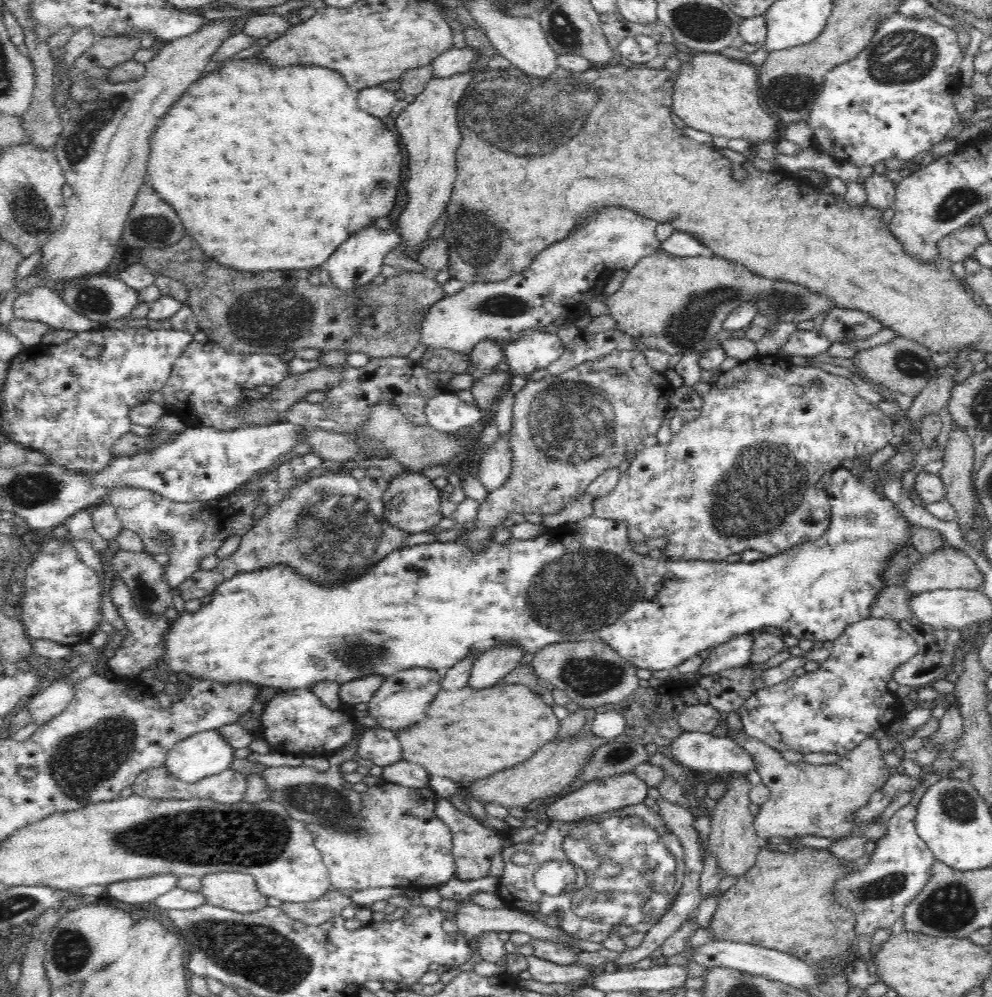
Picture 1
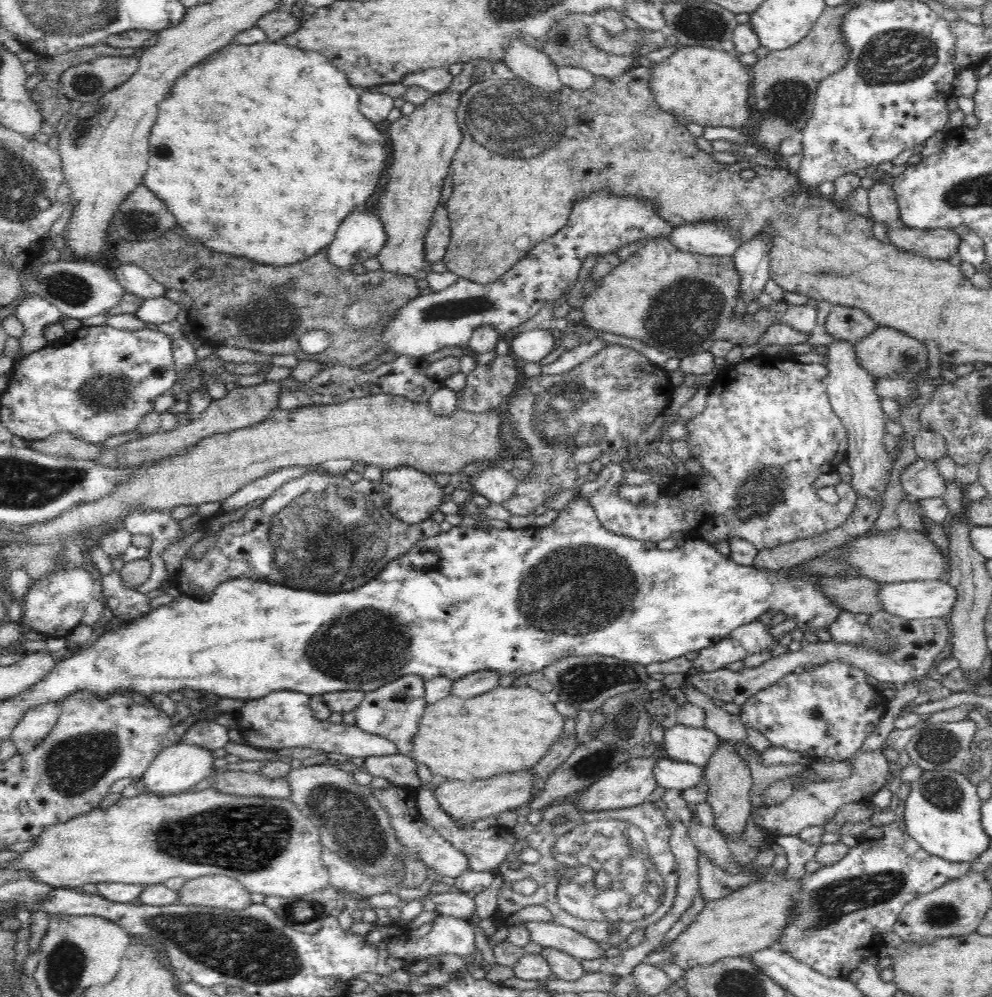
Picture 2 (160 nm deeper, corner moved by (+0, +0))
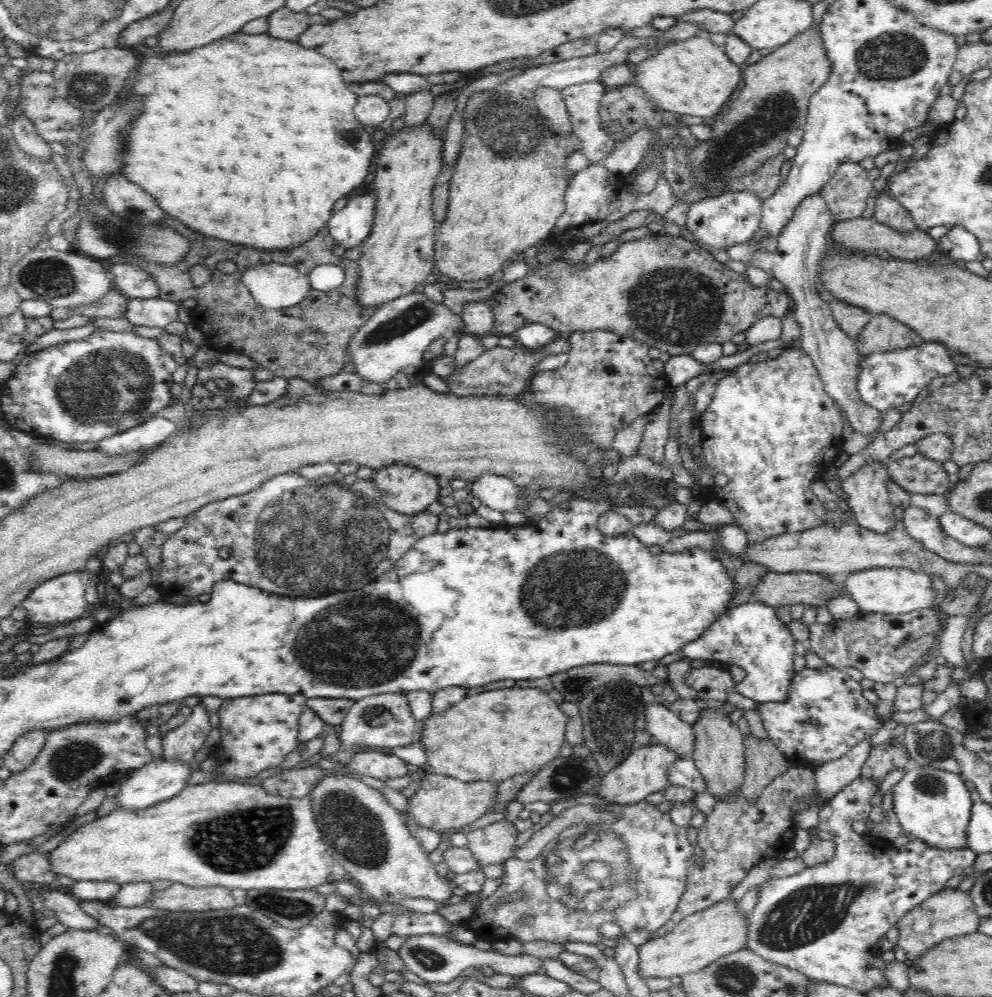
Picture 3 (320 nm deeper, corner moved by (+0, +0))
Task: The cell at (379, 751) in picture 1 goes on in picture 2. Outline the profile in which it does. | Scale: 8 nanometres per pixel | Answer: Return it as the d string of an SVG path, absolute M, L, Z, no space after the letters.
M281 690L250 700L235 713L238 730L248 745L268 752L277 752L282 748L310 747L364 759L370 755L386 756L398 753L397 746L391 740L364 732L355 724L316 720L312 716L311 698L309 694Z

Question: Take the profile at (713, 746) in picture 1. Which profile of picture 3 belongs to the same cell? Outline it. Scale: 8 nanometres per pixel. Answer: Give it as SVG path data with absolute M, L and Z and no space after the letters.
M655 702L646 708L646 728L658 742L676 751L678 758L691 758L695 736L693 728L674 711Z

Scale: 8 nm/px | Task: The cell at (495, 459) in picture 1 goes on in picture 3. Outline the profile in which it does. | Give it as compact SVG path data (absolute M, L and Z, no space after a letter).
M485 474L469 485L471 494L478 498L482 505L502 513L516 510L522 498L523 491L516 487L512 480L498 474Z

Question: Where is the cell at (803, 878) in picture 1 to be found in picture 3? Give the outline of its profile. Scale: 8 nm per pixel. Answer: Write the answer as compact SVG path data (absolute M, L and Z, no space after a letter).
M732 898L684 918L665 936L653 935L648 942L638 947L640 956L640 976L644 979L668 978L696 973L710 966L718 958L746 949L748 936L748 916L738 908Z

